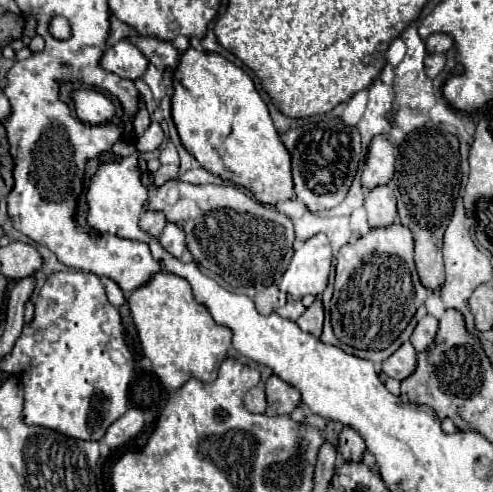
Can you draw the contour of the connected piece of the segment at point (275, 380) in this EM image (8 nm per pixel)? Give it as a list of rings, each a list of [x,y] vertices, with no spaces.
[[[270,375],[266,379],[266,399],[268,415],[290,415],[292,409],[300,405],[300,391],[280,377]]]

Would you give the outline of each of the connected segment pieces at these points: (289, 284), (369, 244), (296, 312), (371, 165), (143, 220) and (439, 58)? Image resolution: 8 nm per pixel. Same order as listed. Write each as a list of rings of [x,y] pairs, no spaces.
[[[318,233],[294,251],[290,265],[282,275],[280,287],[294,299],[302,299],[304,295],[320,295],[328,285],[330,265],[332,249],[328,237]]]
[[[392,223],[392,227],[370,229],[370,233],[360,237],[356,243],[348,243],[340,249],[336,257],[336,281],[334,281],[330,317],[332,317],[334,335],[342,343],[356,349],[382,351],[400,337],[400,333],[406,329],[418,307],[428,297],[428,289],[418,279],[412,253],[414,253],[412,231],[408,231],[408,227],[400,223]]]
[[[288,301],[284,307],[280,307],[276,313],[280,315],[280,317],[286,317],[286,319],[290,319],[290,321],[296,321],[302,313],[306,311],[306,307],[302,305],[302,301]]]
[[[378,135],[370,143],[368,159],[362,171],[362,185],[374,189],[378,185],[388,185],[394,175],[394,145],[386,135]]]
[[[144,211],[140,217],[140,229],[150,233],[152,237],[158,237],[162,233],[164,225],[166,225],[166,219],[158,211]]]
[[[426,55],[426,59],[424,59],[426,75],[430,79],[434,79],[444,69],[444,63],[446,63],[446,57],[444,55]]]

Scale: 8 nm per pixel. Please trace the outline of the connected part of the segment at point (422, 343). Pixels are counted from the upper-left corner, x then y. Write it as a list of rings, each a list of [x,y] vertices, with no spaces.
[[[426,315],[424,319],[418,321],[414,333],[412,333],[412,345],[414,349],[420,353],[420,351],[426,351],[432,343],[434,343],[434,337],[436,337],[436,331],[438,331],[438,319],[432,317],[432,315]]]

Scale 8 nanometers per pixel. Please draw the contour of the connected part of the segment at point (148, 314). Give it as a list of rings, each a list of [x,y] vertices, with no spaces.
[[[158,273],[144,287],[128,297],[128,305],[138,329],[144,355],[150,359],[154,373],[168,391],[180,389],[188,379],[212,383],[220,363],[228,357],[232,331],[212,319],[208,309],[192,295],[186,279],[174,273]]]

